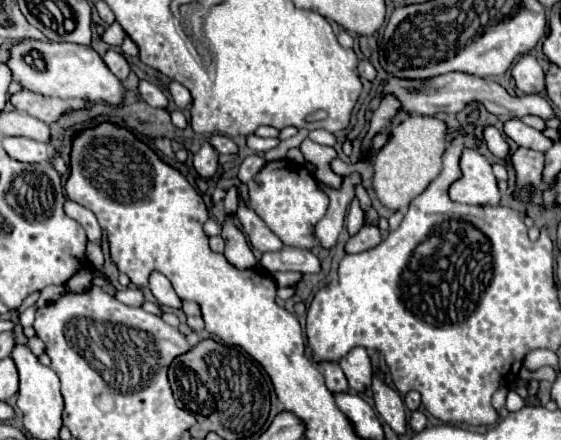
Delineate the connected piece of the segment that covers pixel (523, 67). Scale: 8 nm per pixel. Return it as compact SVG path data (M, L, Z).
M529 54L517 60L517 64L511 68L511 78L515 80L515 86L525 94L541 94L545 90L543 70L539 62Z

